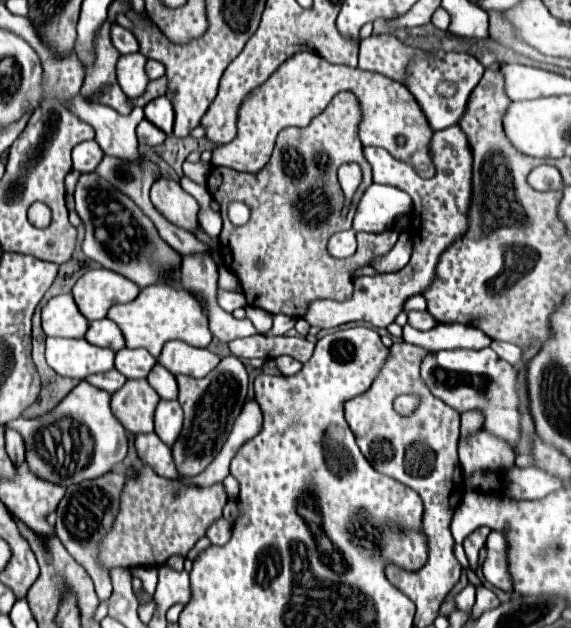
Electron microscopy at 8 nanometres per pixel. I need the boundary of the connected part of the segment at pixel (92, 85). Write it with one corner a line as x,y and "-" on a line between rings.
105,22
97,34
97,60
91,68
85,70
85,82
81,92
87,98
93,98
101,104
115,108
121,114
129,114
133,110
131,100
121,92
117,84
117,60
121,54
111,44
109,22

